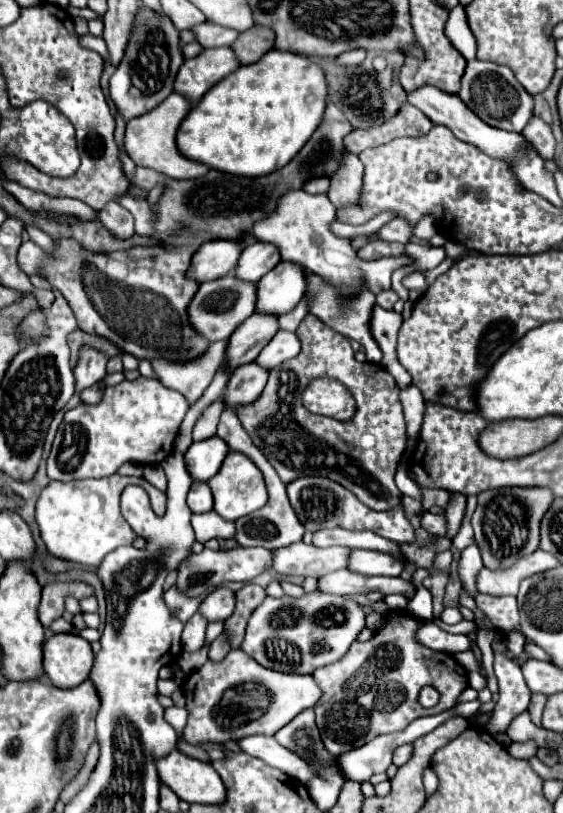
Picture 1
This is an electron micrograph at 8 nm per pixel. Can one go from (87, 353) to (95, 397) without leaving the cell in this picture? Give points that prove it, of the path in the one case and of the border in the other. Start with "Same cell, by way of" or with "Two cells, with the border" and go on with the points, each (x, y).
Two cells, with the border (79, 396), (84, 389), (93, 387), (93, 385), (102, 382)

